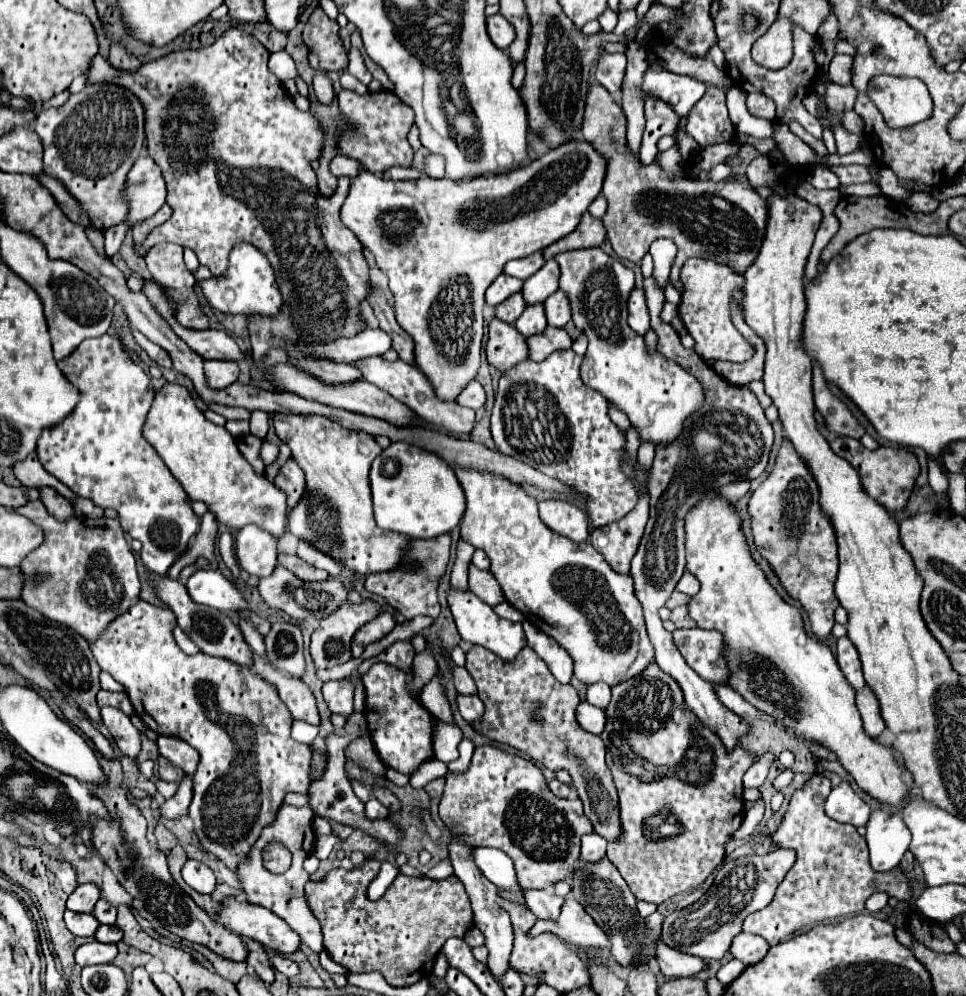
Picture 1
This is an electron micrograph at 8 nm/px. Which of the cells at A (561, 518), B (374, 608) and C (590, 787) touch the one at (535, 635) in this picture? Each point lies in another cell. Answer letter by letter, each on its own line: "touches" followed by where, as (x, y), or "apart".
A: apart
B: apart
C: touches (546, 666)

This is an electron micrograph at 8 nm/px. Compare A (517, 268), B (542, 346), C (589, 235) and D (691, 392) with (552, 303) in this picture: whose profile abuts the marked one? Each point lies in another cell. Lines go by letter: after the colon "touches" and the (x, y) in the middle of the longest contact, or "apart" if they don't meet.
A: apart
B: touches (555, 327)
C: apart
D: touches (568, 302)

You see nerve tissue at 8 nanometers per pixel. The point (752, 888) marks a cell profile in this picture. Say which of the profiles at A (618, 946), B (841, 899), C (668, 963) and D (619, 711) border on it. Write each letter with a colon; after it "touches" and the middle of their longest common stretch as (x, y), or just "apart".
A: touches (661, 929)
B: touches (778, 884)
C: touches (681, 952)
D: touches (721, 865)

